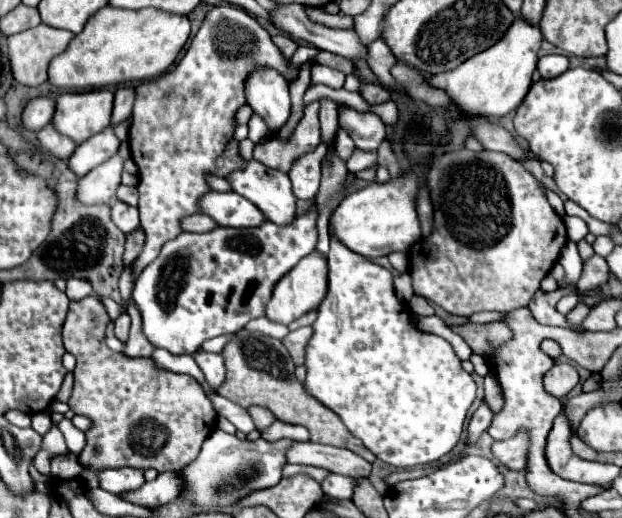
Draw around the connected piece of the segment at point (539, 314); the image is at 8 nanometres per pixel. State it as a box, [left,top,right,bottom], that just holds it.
[529,286,577,327]

